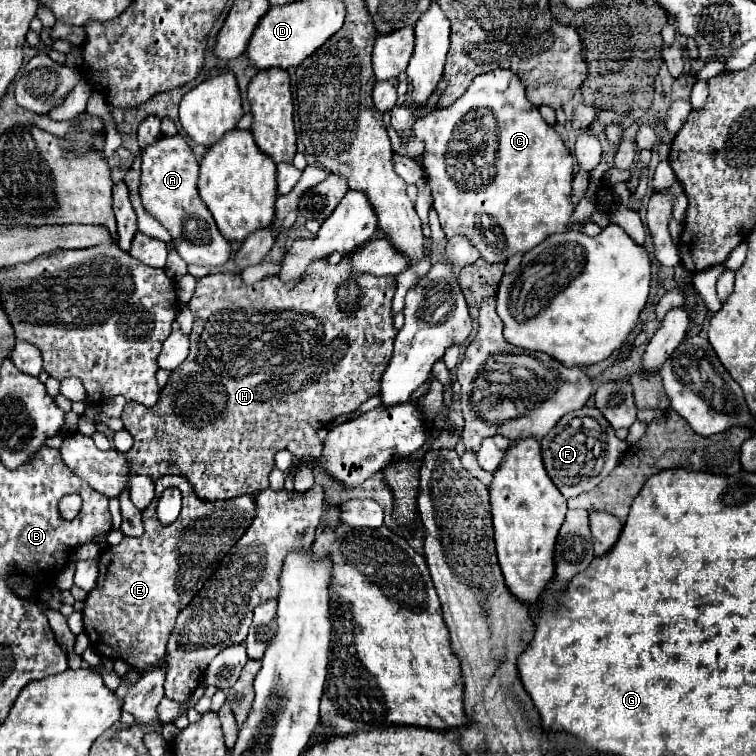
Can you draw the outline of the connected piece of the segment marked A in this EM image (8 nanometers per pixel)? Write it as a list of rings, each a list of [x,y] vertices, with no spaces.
[[[176,134],[170,138],[160,138],[156,144],[148,146],[142,154],[142,182],[140,196],[148,214],[162,222],[174,238],[174,246],[186,264],[206,264],[222,266],[232,256],[232,244],[218,232],[214,218],[198,196],[198,162],[190,150],[184,136]]]

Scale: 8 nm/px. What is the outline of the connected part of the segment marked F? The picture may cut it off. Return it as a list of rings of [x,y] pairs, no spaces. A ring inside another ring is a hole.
[[[580,408],[558,420],[558,424],[542,438],[542,460],[554,486],[566,496],[574,498],[580,492],[596,488],[622,460],[628,450],[626,442],[618,440],[610,422],[598,412],[598,408]]]

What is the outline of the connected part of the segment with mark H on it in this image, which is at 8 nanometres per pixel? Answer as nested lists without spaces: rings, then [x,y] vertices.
[[[346,252],[338,264],[330,264],[330,262],[326,262],[326,260],[312,262],[312,264],[308,266],[308,270],[302,274],[302,280],[300,280],[300,282],[286,282],[286,284],[284,284],[284,282],[280,282],[276,276],[272,276],[272,278],[266,278],[266,280],[262,280],[262,282],[256,282],[256,284],[250,284],[250,286],[248,286],[248,284],[242,282],[238,270],[234,270],[234,272],[216,272],[216,274],[198,278],[194,296],[192,296],[190,302],[188,302],[188,306],[190,306],[190,310],[192,310],[192,314],[194,314],[194,328],[192,328],[192,332],[190,332],[190,354],[188,354],[186,362],[182,362],[182,366],[178,366],[178,370],[172,372],[170,380],[168,380],[168,384],[162,388],[160,400],[158,400],[158,404],[156,404],[154,408],[146,408],[146,406],[142,406],[142,404],[128,402],[128,404],[124,406],[122,416],[120,416],[120,420],[124,422],[124,428],[134,436],[134,446],[132,446],[130,452],[126,452],[126,458],[130,460],[130,466],[132,466],[132,474],[142,474],[142,476],[148,476],[148,478],[152,478],[152,480],[158,480],[160,476],[166,476],[166,472],[170,472],[170,474],[180,474],[180,476],[188,478],[188,482],[192,484],[192,488],[194,488],[194,492],[196,492],[198,498],[212,502],[212,500],[236,498],[236,496],[240,496],[240,494],[258,494],[258,492],[266,490],[266,488],[268,488],[268,474],[270,474],[270,470],[272,470],[272,466],[274,466],[274,454],[276,454],[278,450],[290,450],[296,458],[298,458],[298,456],[306,456],[306,454],[316,456],[318,452],[322,452],[322,442],[318,442],[318,436],[316,436],[318,430],[324,428],[324,426],[328,426],[336,416],[352,412],[352,410],[358,408],[362,402],[366,402],[368,398],[372,398],[372,396],[376,396],[376,394],[380,392],[380,378],[382,378],[382,372],[386,370],[386,366],[388,366],[388,362],[390,362],[392,344],[394,344],[394,338],[396,338],[396,334],[398,334],[398,330],[394,328],[394,316],[392,316],[392,298],[394,298],[394,292],[396,292],[396,278],[394,278],[394,276],[382,276],[382,278],[378,278],[378,276],[372,276],[372,274],[354,270],[354,268],[350,266],[350,252]]]

